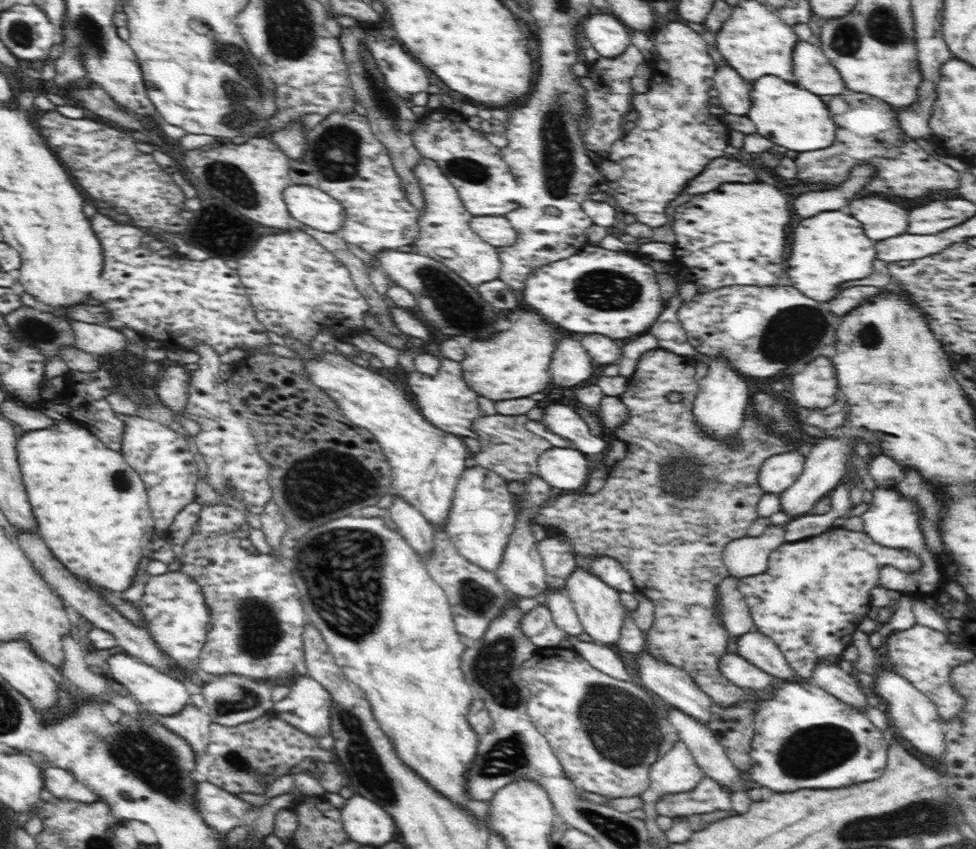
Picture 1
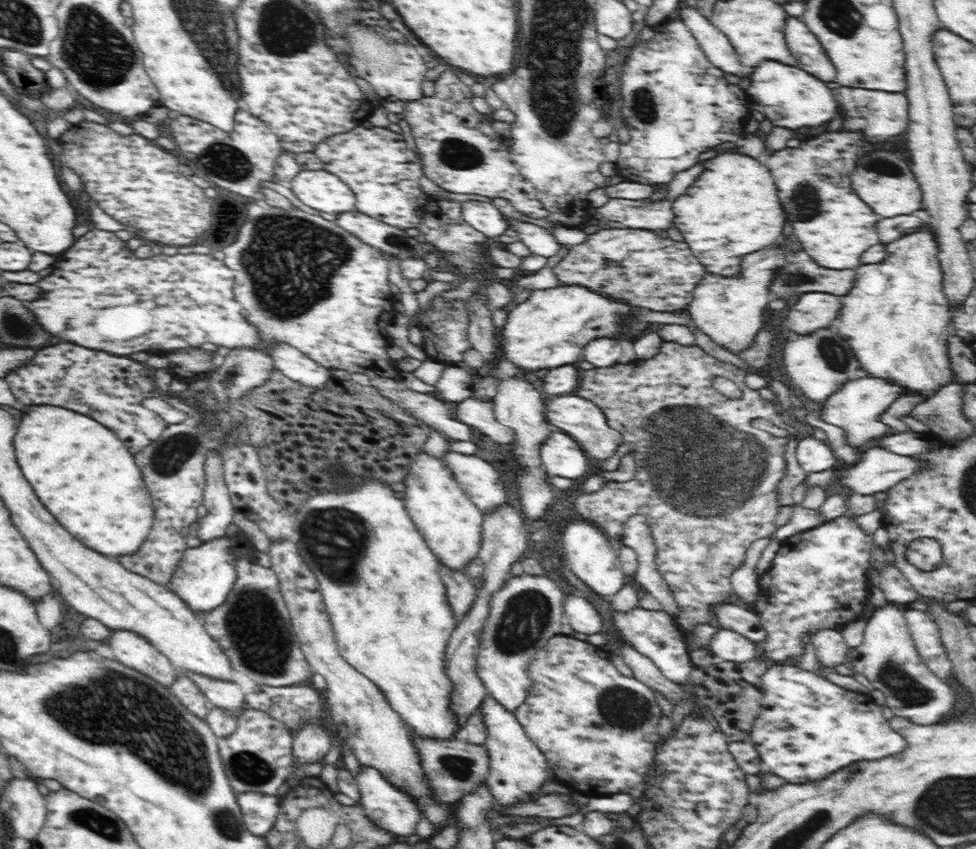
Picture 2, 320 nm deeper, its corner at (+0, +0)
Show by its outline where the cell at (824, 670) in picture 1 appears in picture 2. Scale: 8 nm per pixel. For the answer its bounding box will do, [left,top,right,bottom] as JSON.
[812,629,850,668]

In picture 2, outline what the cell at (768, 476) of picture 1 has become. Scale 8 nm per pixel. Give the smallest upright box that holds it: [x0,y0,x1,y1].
[796,436,836,473]

